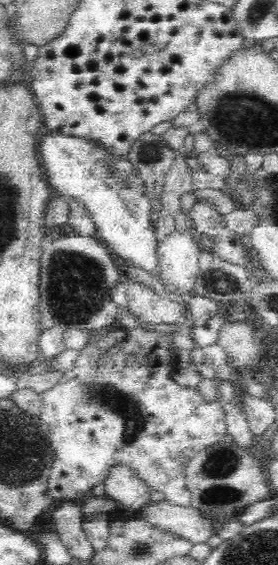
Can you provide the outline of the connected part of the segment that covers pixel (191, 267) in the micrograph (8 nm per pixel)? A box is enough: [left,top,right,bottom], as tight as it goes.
[159,230,203,291]

